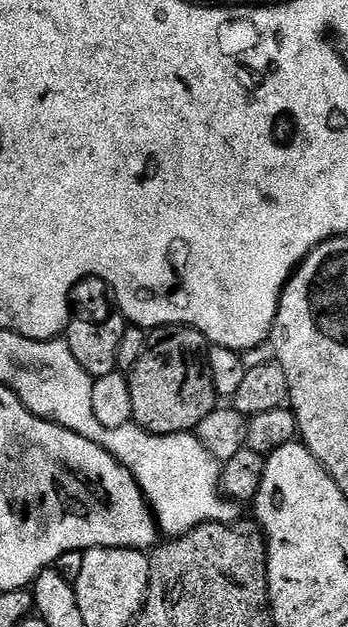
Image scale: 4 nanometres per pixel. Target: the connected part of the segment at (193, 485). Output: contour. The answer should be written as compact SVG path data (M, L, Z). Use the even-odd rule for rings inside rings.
M134 422L126 423L123 427L103 429L100 430L100 432L100 435L97 435L98 440L103 443L107 450L110 451L116 459L118 459L122 463L126 463L131 472L134 473L135 478L139 480L139 486L143 488L144 494L147 496L153 508L154 514L156 515L158 522L161 524L162 530L166 532L168 536L178 537L180 535L183 535L186 531L193 530L194 527L200 527L202 523L234 523L240 518L239 511L237 508L235 508L238 506L236 506L236 504L232 502L230 498L224 497L224 499L222 499L222 497L219 496L219 487L221 491L220 460L212 455L211 449L203 443L198 434L184 433L181 435L157 435L144 429L142 426L136 425Z

